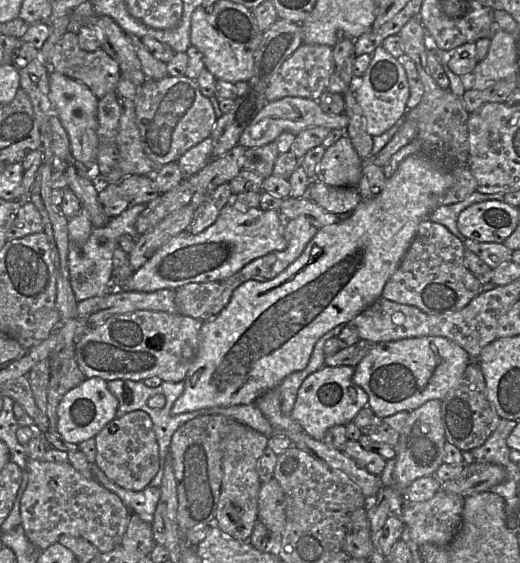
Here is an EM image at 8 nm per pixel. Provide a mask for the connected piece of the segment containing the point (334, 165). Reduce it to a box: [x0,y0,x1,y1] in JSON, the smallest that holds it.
[315,136,363,187]

